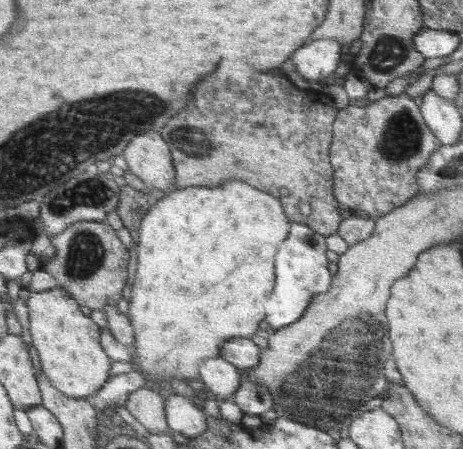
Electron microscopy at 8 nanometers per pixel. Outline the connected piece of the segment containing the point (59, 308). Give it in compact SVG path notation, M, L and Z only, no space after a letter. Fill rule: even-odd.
M60 287L33 293L28 302L30 332L39 351L44 372L52 384L72 398L91 399L110 376L112 360L102 344L102 328L73 294Z

